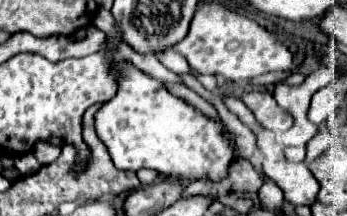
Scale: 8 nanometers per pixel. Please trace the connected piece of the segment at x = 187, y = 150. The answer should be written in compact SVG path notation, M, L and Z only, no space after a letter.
M124 60L116 62L116 72L118 72L118 82L120 82L118 94L112 100L108 100L96 114L96 132L102 138L102 142L108 146L108 152L116 168L120 170L154 168L160 174L170 174L176 178L190 178L190 180L200 180L200 178L222 180L226 176L226 168L232 160L230 140L234 136L226 130L224 124L206 118L184 100L170 94L162 86L162 82L146 76L144 72L134 68L130 62L124 62Z

